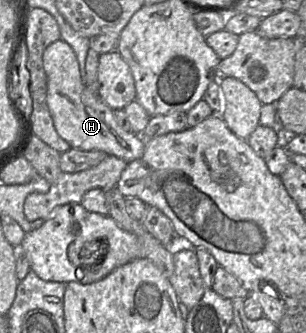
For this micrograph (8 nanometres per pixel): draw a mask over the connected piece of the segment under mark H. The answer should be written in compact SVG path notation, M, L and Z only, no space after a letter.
M59 39L48 45L43 52L43 66L47 78L47 105L54 127L71 148L104 151L126 163L143 155L145 140L123 130L114 117L114 110L96 92L88 90L82 82L76 54L67 42Z

